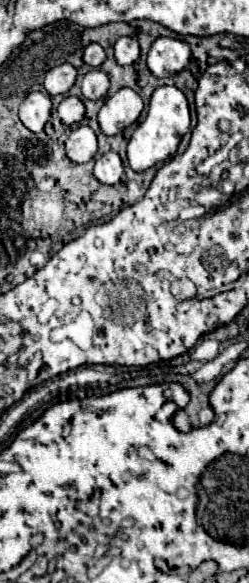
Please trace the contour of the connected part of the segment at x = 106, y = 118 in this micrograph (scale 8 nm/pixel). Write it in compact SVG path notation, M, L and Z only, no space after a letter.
M124 87L120 89L116 95L108 97L102 105L102 109L98 111L98 123L104 135L116 135L120 131L124 131L126 127L130 127L132 123L138 121L140 113L144 109L142 97Z

